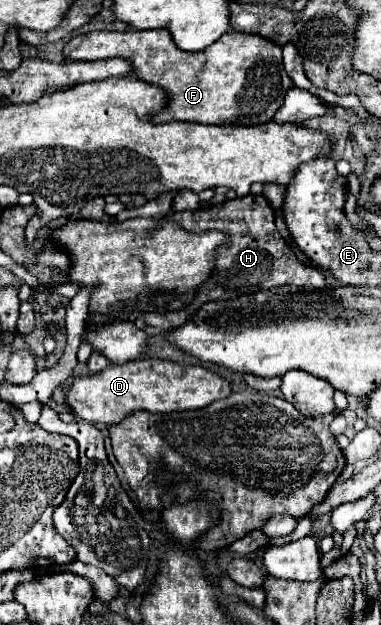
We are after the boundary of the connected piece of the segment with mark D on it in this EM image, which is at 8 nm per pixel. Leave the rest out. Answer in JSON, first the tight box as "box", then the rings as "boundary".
{"box":[66,359,232,423],"boundary":[[[134,359],[122,365],[108,365],[102,373],[74,375],[66,403],[76,417],[90,423],[120,423],[136,409],[150,413],[172,413],[202,409],[232,393],[228,381],[200,365],[182,365],[162,359]]]}

